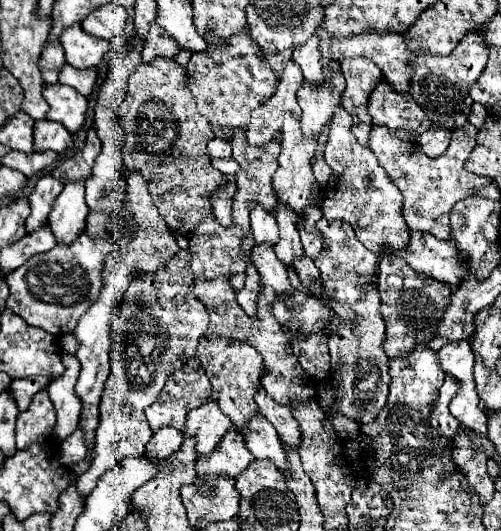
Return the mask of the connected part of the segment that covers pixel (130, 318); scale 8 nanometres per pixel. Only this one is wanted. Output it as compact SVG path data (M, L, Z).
M180 251L172 259L168 259L162 269L140 275L134 283L130 283L124 301L120 305L120 321L114 325L114 345L112 345L112 373L106 381L106 391L102 395L100 403L100 425L96 429L96 447L94 457L88 467L78 477L78 491L82 497L88 497L94 489L98 479L112 469L116 463L120 463L126 457L142 457L146 451L146 443L152 437L152 431L148 427L144 409L156 401L156 395L162 391L168 377L184 365L186 359L196 355L196 347L200 337L208 331L208 311L200 299L194 295L194 275L190 271L190 253Z

